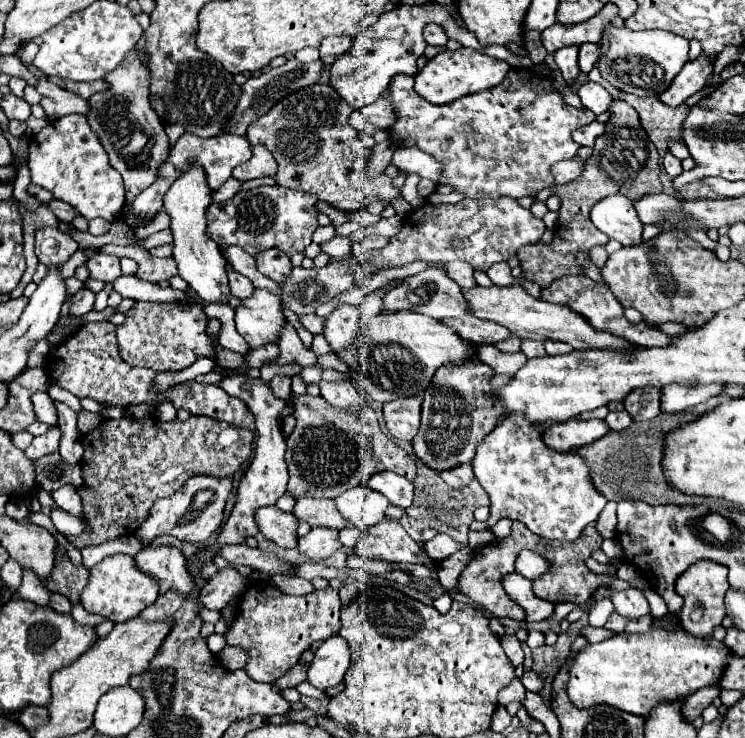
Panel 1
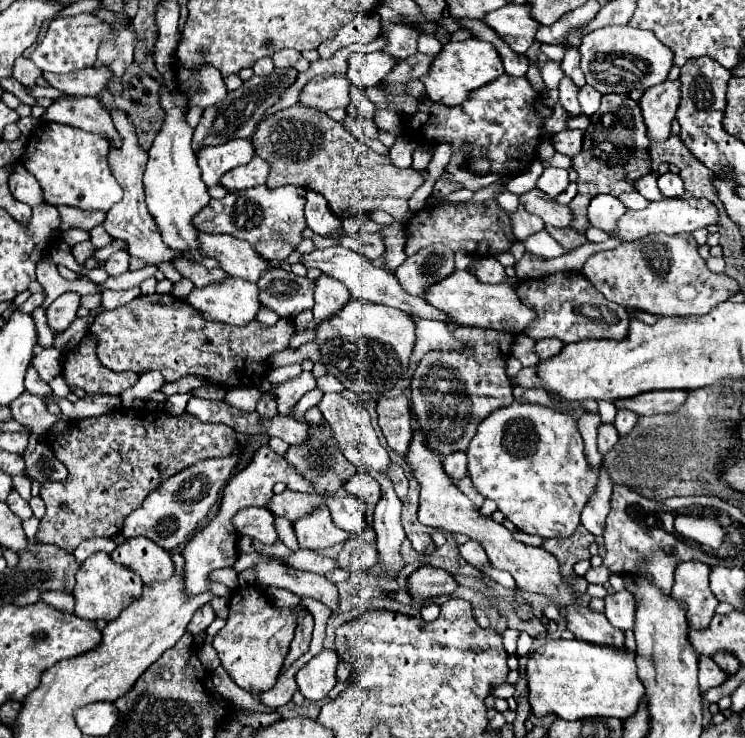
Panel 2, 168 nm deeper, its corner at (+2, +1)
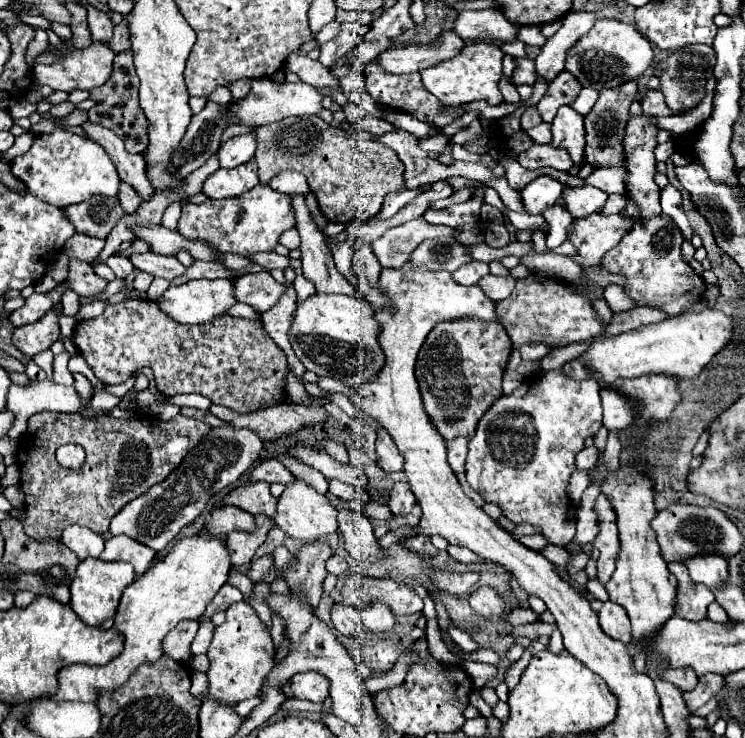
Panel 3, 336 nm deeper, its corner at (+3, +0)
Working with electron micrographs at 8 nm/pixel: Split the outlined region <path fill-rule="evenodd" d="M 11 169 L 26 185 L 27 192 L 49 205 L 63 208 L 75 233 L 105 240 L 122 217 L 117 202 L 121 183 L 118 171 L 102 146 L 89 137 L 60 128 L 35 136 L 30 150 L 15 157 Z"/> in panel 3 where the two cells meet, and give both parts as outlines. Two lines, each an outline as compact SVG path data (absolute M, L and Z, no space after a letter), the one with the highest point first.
M60 128L35 136L30 150L15 157L11 169L15 177L26 185L27 192L60 208L87 202L95 197L115 197L121 183L114 163L99 143Z
M117 196L95 197L87 202L63 207L65 217L74 227L75 233L105 240L110 230L121 219L121 207Z

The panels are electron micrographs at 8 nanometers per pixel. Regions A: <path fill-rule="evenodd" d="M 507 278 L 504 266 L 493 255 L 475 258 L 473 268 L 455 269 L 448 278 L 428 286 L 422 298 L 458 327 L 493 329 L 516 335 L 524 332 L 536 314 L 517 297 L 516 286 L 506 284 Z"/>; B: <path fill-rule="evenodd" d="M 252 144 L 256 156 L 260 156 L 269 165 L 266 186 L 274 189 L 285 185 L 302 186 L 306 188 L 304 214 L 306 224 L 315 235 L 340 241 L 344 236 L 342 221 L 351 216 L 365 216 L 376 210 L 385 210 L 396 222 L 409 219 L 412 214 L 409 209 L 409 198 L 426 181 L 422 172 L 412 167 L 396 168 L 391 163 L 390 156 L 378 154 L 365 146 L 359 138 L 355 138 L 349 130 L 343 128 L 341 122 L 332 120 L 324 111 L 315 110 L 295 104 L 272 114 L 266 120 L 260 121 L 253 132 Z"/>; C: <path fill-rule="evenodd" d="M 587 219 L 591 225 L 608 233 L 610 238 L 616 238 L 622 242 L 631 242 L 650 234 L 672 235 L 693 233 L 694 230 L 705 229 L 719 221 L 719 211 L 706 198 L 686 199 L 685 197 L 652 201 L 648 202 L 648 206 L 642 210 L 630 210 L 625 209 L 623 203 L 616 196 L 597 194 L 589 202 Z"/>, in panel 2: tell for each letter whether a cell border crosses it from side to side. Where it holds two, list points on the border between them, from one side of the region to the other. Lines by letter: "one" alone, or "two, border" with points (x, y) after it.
A: two, border (467, 271), (470, 271), (485, 283), (505, 283)
B: two, border (306, 189), (317, 191), (326, 200), (330, 210), (341, 221)
C: two, border (625, 209), (615, 224), (615, 230), (609, 234)

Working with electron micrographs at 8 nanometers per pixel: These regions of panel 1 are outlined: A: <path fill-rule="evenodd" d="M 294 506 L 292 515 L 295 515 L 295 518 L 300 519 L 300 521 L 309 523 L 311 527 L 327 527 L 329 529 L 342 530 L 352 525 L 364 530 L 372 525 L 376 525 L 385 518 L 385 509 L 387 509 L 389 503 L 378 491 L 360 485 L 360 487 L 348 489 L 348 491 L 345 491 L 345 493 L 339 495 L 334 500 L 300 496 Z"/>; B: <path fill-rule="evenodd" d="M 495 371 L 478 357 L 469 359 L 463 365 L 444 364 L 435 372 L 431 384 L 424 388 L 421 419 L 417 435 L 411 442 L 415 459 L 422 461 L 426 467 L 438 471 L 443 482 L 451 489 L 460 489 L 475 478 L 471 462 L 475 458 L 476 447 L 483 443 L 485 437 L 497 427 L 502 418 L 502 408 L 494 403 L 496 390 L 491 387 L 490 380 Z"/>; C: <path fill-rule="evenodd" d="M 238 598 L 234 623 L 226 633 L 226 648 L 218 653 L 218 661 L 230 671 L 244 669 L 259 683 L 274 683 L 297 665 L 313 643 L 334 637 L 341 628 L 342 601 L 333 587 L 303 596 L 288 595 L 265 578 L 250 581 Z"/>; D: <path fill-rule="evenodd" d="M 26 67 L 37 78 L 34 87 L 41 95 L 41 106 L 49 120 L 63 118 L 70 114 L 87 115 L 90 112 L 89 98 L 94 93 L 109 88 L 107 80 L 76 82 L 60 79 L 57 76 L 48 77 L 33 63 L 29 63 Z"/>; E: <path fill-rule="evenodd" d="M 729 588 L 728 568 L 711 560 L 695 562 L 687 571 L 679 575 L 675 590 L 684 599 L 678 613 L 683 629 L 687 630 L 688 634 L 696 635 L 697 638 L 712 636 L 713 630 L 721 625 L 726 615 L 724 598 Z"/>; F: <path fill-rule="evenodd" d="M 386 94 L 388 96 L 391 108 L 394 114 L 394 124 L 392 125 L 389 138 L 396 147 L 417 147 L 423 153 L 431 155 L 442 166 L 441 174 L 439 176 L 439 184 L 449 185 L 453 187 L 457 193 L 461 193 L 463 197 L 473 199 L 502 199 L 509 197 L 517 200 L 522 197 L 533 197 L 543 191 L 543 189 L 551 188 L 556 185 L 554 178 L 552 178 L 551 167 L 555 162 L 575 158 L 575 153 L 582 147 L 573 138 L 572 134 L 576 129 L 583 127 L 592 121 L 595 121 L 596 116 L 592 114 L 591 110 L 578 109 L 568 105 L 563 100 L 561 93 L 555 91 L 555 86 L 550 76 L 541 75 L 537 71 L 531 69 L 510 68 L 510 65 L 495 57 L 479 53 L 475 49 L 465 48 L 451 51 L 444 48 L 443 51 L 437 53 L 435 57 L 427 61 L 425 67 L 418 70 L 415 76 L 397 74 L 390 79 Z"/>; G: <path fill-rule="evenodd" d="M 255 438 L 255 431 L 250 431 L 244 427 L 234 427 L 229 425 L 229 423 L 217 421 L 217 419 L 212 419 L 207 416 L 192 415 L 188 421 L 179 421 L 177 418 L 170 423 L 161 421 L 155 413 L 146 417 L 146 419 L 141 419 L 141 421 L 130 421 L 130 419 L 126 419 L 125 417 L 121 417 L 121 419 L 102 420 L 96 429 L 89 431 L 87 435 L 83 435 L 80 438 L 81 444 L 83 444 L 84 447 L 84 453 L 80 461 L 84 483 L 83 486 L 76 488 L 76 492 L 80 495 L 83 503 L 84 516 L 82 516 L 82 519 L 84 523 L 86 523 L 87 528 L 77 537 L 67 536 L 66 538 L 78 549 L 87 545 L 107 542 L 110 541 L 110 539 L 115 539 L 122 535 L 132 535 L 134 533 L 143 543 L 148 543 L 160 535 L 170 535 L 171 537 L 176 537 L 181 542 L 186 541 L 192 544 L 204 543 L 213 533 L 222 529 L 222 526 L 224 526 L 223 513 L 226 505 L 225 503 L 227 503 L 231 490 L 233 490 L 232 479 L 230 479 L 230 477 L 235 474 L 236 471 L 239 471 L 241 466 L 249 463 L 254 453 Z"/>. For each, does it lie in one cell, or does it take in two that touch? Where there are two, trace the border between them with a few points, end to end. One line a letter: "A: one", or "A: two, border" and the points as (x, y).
A: two, border (334, 500), (336, 508), (349, 524)
B: two, border (470, 463), (466, 462), (439, 472)
C: two, border (226, 646), (236, 645), (242, 647), (247, 652), (248, 655), (244, 668)
D: two, border (49, 77), (52, 82), (66, 90), (71, 90), (81, 95), (87, 100)
E: one
F: two, border (509, 67), (502, 81), (496, 85), (441, 105), (428, 102), (413, 88), (414, 76)
G: two, border (229, 478), (207, 474), (191, 476), (172, 494), (159, 498), (135, 532)

